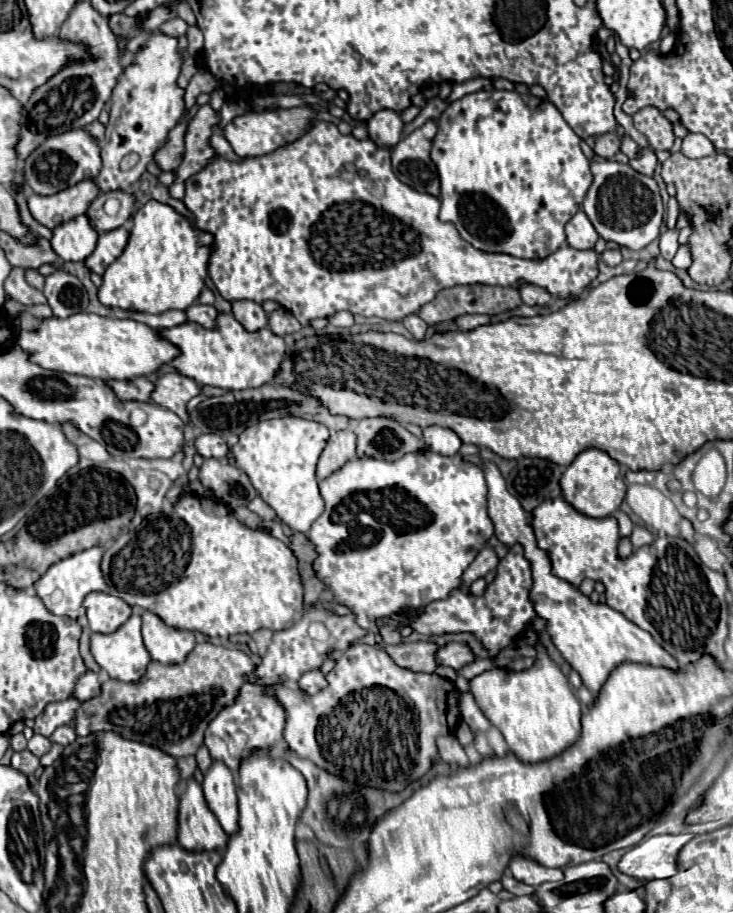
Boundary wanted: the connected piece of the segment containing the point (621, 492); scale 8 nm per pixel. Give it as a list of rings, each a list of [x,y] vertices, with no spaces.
[[[595,447],[585,449],[575,457],[575,461],[565,469],[561,477],[561,487],[563,497],[587,517],[609,517],[625,499],[625,481],[619,463]]]

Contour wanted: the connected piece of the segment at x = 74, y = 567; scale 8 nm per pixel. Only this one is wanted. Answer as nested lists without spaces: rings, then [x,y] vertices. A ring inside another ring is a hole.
[[[91,547],[81,553],[75,553],[47,569],[47,573],[35,583],[35,593],[39,599],[45,603],[45,607],[53,615],[67,615],[71,619],[77,619],[79,615],[85,613],[83,609],[83,599],[91,591],[107,591],[107,583],[101,575],[101,557],[103,549],[101,547]]]

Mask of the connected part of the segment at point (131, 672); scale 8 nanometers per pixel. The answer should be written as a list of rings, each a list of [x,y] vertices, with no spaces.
[[[133,613],[117,631],[113,631],[109,635],[93,633],[91,635],[91,655],[95,657],[99,667],[109,673],[111,679],[119,679],[125,683],[141,679],[141,675],[145,675],[145,669],[151,661],[151,657],[143,645],[143,637],[141,637],[141,615]]]

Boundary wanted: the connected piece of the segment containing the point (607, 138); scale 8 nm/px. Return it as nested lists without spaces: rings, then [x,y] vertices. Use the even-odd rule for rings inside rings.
[[[615,131],[613,133],[605,133],[605,135],[599,135],[595,139],[595,147],[593,147],[593,151],[599,157],[605,157],[605,159],[613,159],[619,149],[621,149],[621,139],[619,139],[619,135]]]

